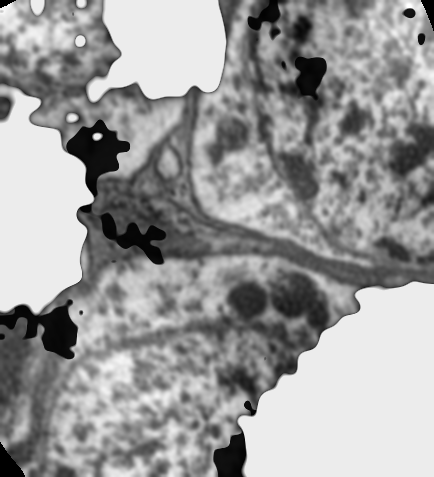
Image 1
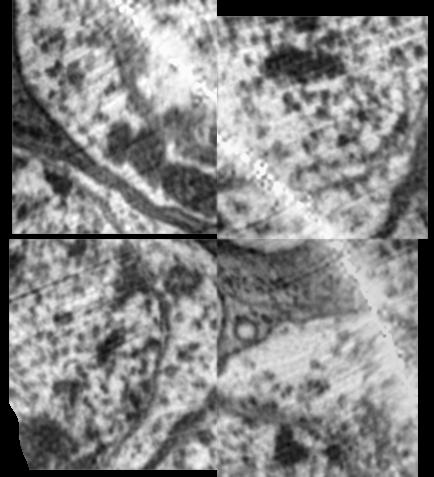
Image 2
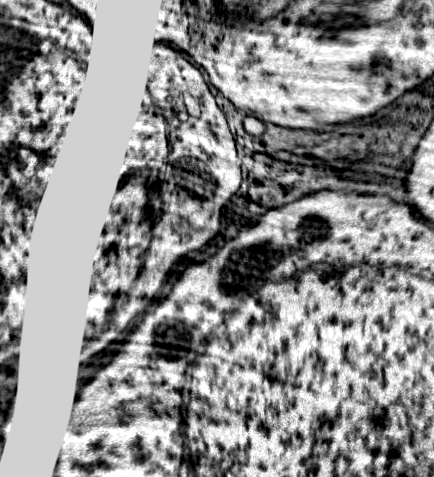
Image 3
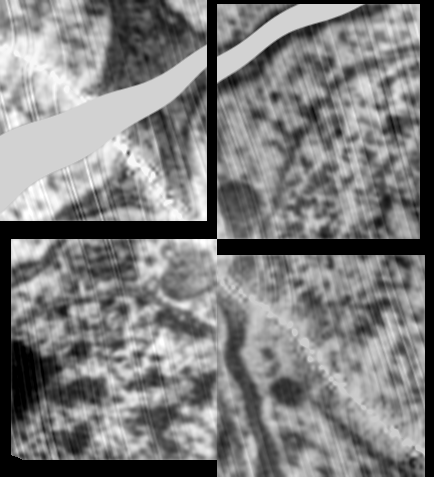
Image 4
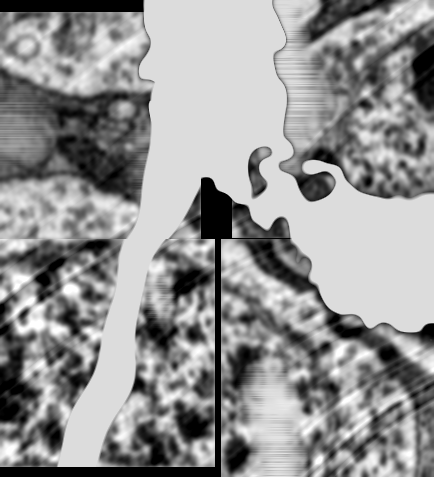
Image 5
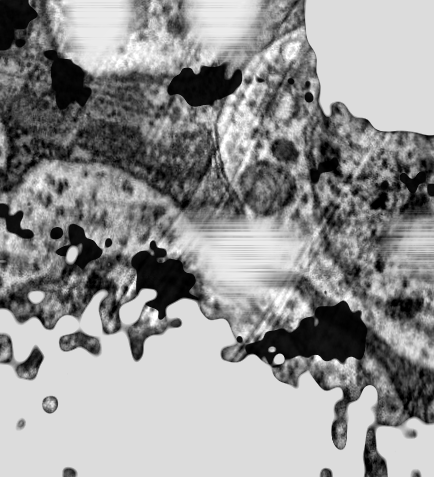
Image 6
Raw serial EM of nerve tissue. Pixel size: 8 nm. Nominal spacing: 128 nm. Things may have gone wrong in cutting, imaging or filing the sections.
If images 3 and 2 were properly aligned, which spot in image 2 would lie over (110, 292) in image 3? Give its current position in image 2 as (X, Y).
(80, 210)

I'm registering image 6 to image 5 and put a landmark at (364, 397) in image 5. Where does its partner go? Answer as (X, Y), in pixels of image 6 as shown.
(350, 395)

